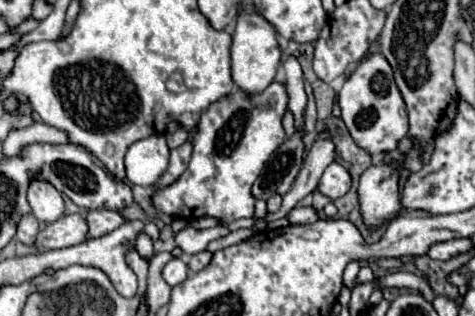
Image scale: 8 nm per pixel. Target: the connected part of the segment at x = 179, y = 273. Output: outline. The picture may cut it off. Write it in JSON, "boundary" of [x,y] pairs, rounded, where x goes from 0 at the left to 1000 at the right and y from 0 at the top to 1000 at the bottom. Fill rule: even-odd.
{"boundary":[[[364,816],[360,829],[347,835],[343,848],[343,886],[356,899],[356,905],[373,905],[381,892],[389,892],[389,880],[398,873],[398,842],[377,823],[377,816]]]}

